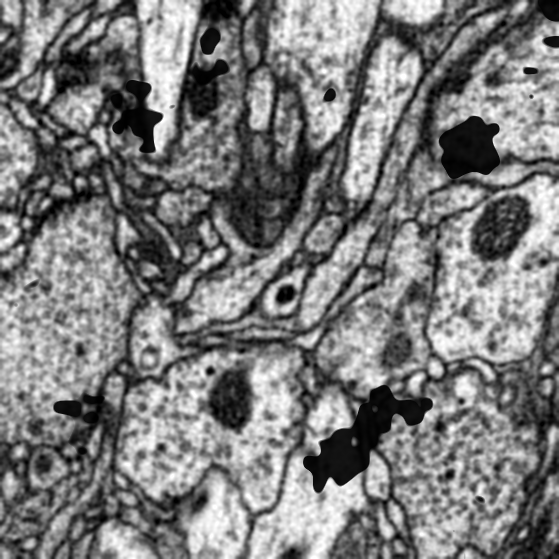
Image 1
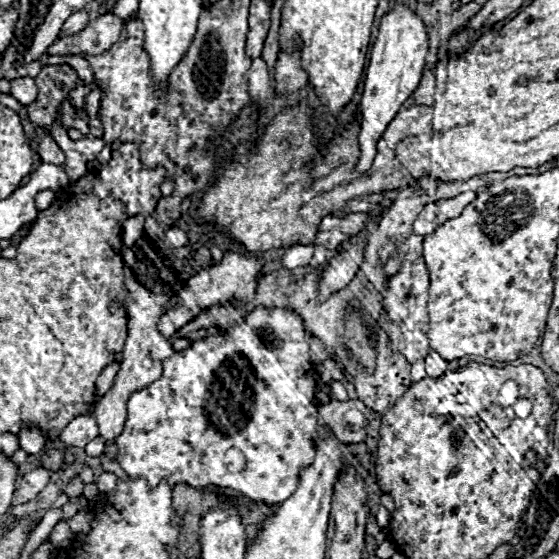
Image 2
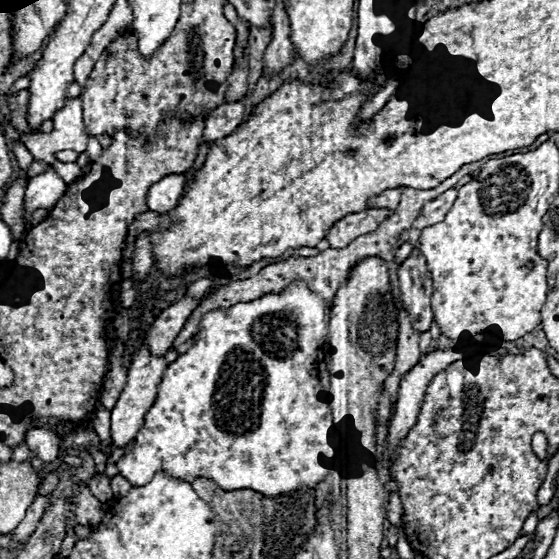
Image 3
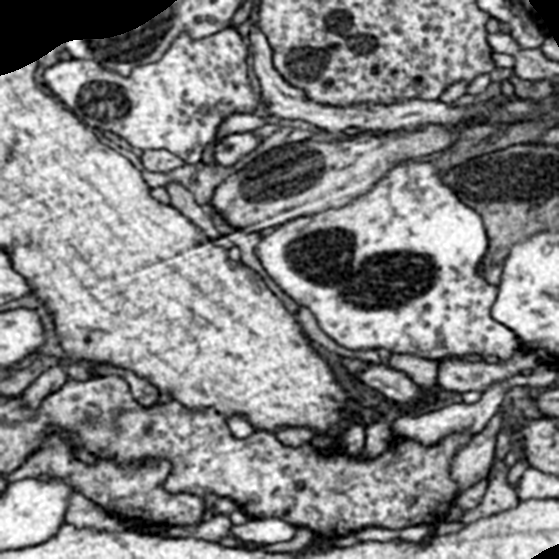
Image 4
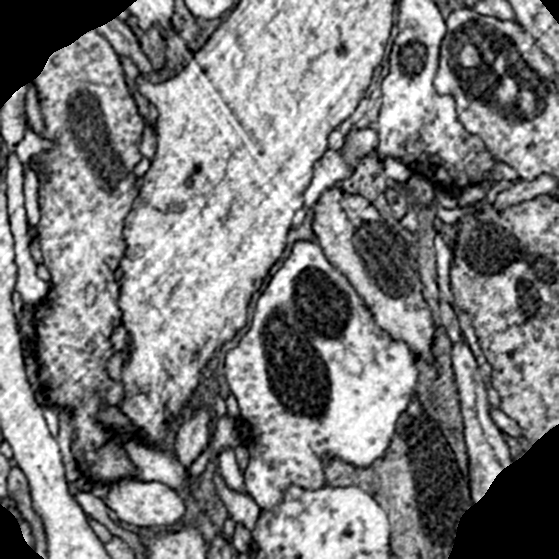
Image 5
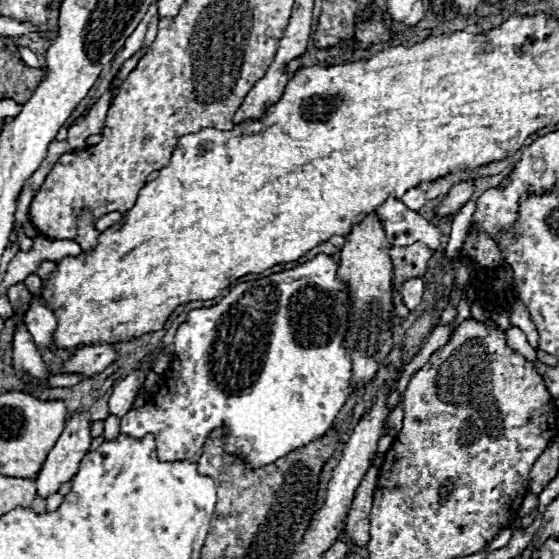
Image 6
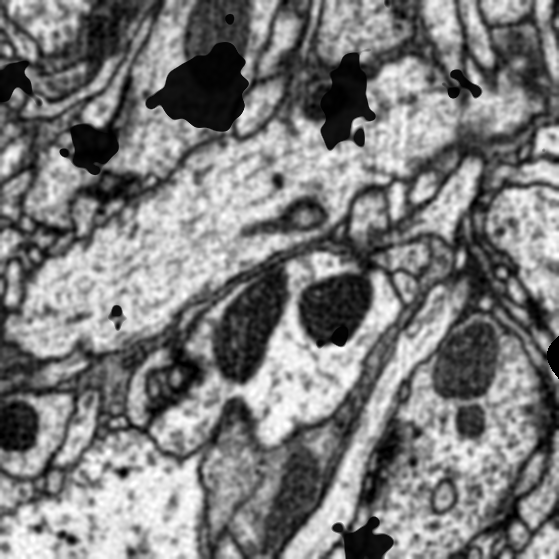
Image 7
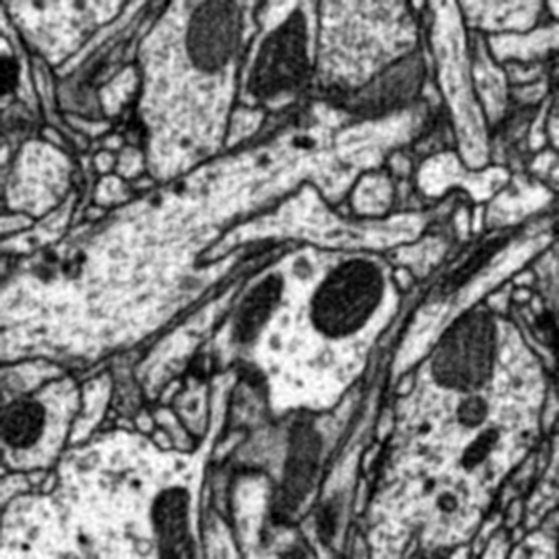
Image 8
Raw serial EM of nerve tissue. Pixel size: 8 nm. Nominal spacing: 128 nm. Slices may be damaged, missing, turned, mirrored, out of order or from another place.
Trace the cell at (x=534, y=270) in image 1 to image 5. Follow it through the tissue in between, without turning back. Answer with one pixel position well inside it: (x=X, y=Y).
(x=420, y=127)

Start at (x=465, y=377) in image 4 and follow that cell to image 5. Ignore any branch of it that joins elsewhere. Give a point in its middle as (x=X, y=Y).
(x=243, y=509)

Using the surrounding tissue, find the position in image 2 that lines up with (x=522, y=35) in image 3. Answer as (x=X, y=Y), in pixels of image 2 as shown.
(x=539, y=53)

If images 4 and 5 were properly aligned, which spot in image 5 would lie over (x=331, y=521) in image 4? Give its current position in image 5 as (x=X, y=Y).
(x=56, y=385)

